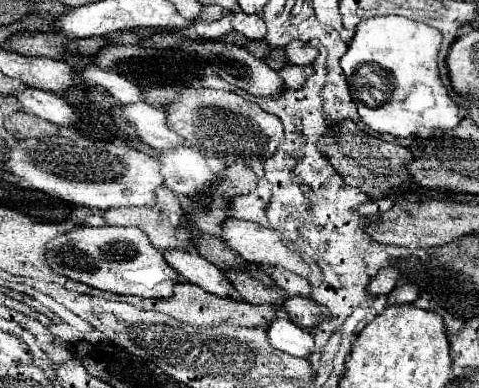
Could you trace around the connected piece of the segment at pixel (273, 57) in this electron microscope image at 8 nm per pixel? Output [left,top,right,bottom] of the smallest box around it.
[265,48,287,70]

